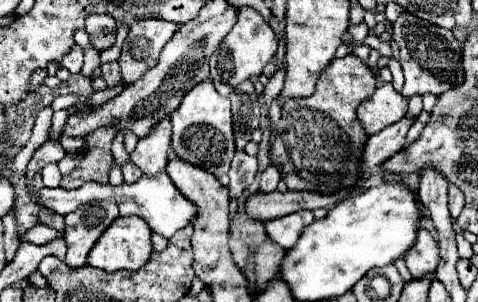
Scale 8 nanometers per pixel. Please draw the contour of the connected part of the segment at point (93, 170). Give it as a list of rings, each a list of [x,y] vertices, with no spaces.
[[[101,126],[89,134],[85,134],[85,148],[83,158],[79,164],[61,178],[61,188],[65,190],[75,190],[81,188],[85,182],[99,182],[107,184],[109,182],[109,168],[113,166],[113,154],[111,154],[111,144],[115,134],[119,132],[117,126]]]

